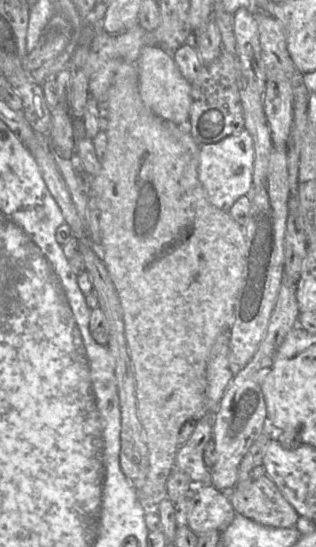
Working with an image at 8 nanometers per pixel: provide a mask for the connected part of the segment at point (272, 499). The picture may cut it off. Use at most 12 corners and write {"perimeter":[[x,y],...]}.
{"perimeter":[[266,475],[226,492],[235,512],[291,528],[299,515]]}

